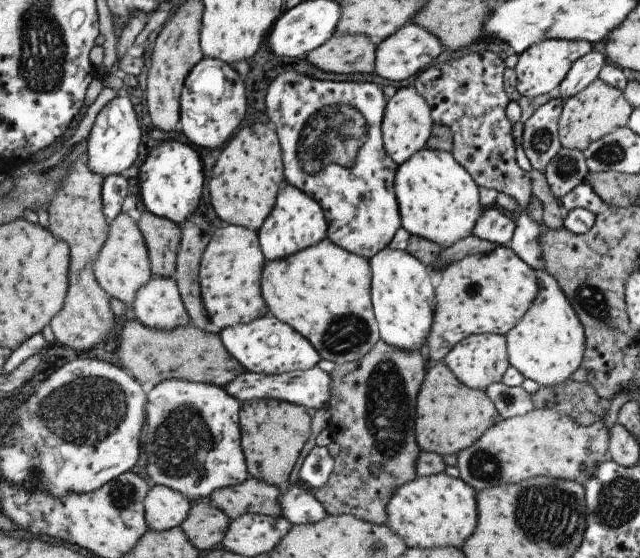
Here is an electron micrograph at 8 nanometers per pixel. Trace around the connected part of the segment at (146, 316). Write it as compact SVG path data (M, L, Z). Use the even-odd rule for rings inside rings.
M152 276L138 289L131 307L134 319L148 329L170 331L189 324L172 278Z

